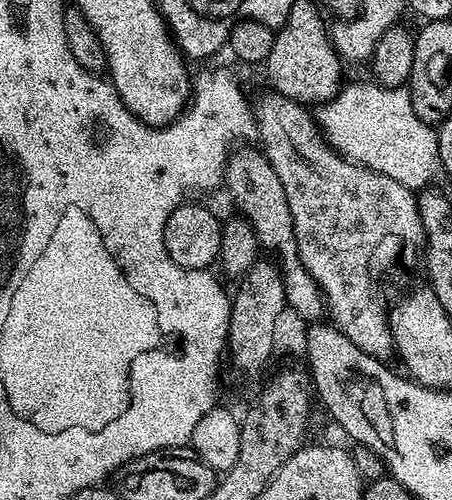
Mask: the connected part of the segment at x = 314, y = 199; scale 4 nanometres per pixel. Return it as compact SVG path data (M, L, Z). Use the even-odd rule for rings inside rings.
M266 91L258 102L253 102L252 112L257 140L262 140L261 152L266 154L268 163L272 163L276 175L280 175L284 195L288 195L288 211L292 211L298 258L322 288L326 309L334 316L333 324L345 337L352 339L360 351L379 359L393 358L396 350L394 337L390 333L388 304L386 293L382 290L382 280L401 261L410 265L417 257L419 260L423 252L426 236L420 223L415 190L404 187L404 183L396 183L396 179L388 175L365 169L363 165L343 157L322 136L311 110L297 101Z

